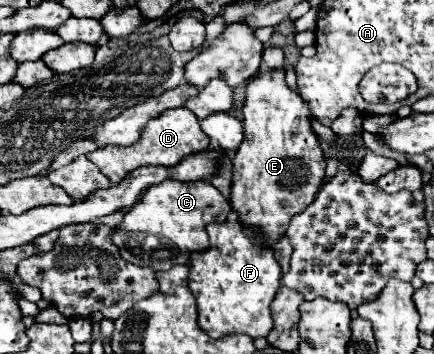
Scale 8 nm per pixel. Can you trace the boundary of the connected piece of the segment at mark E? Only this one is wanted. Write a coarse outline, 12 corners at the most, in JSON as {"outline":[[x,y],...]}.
{"outline":[[284,70],[246,86],[230,204],[266,244],[324,184]]}

